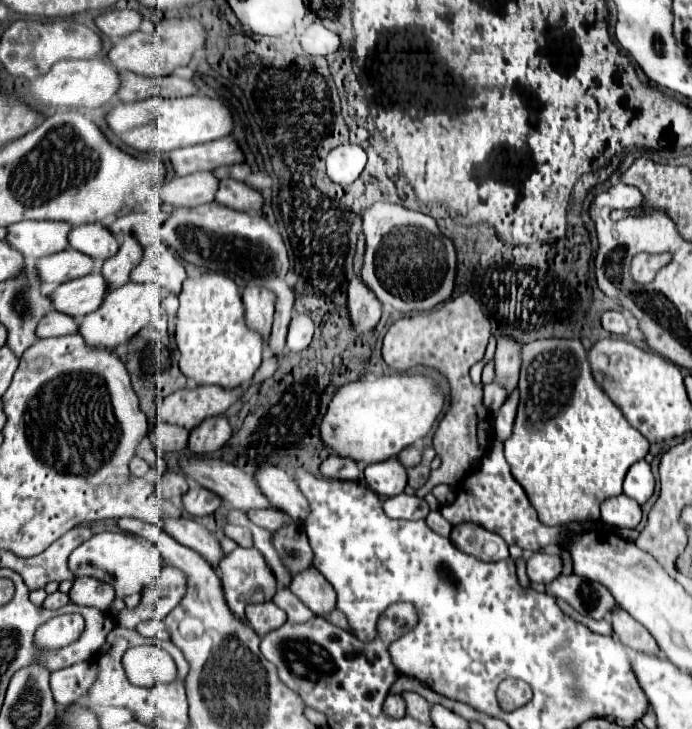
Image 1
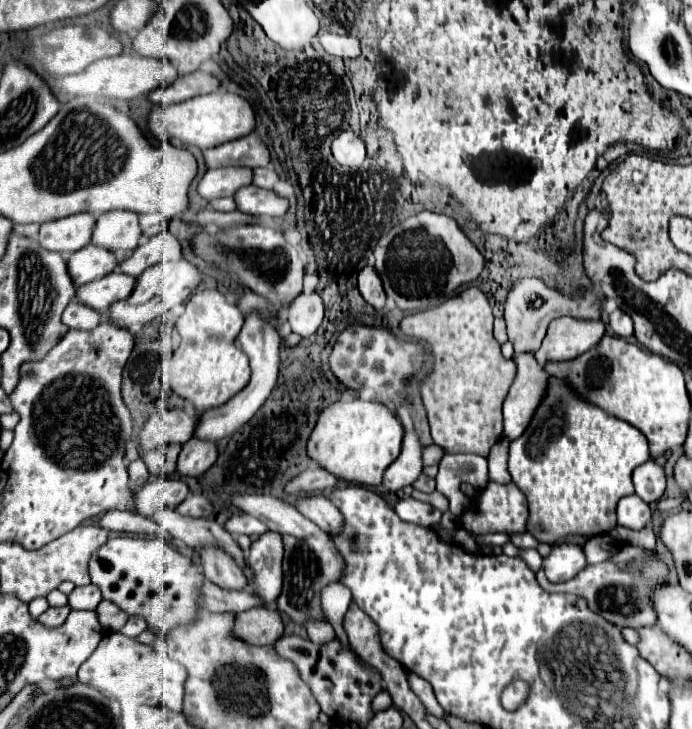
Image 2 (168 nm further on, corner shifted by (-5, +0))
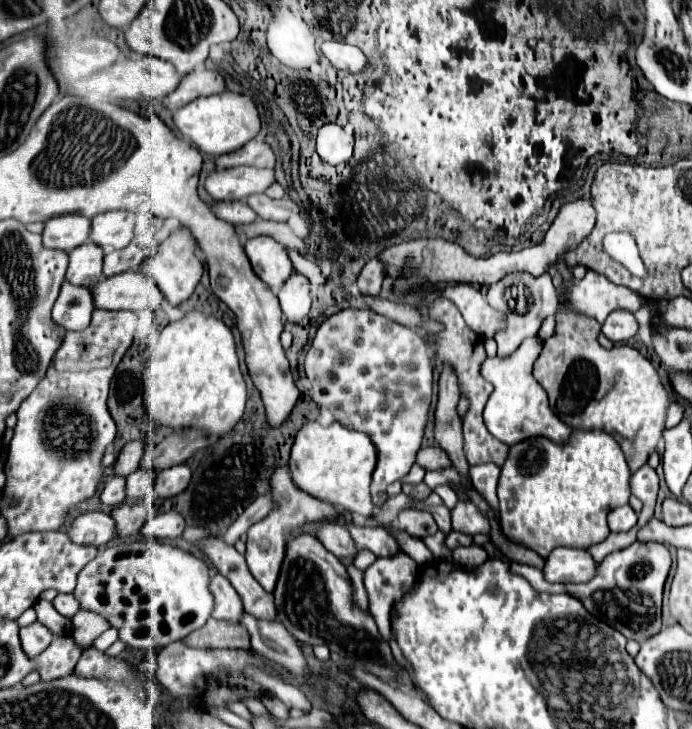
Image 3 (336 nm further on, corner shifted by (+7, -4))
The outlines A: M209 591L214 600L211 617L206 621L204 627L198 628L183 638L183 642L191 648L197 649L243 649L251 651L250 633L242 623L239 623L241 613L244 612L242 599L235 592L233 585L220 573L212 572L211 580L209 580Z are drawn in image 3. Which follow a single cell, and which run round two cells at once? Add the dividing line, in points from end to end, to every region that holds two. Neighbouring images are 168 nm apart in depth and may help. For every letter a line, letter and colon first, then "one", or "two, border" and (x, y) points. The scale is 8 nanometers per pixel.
A: two, border (211, 617), (232, 620), (238, 623)

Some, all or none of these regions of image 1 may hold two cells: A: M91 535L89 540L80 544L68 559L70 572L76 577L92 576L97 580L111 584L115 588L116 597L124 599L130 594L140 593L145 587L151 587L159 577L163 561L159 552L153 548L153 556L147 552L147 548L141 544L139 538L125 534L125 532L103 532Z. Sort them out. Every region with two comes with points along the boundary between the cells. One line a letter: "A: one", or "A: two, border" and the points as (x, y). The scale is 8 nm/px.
A: one

